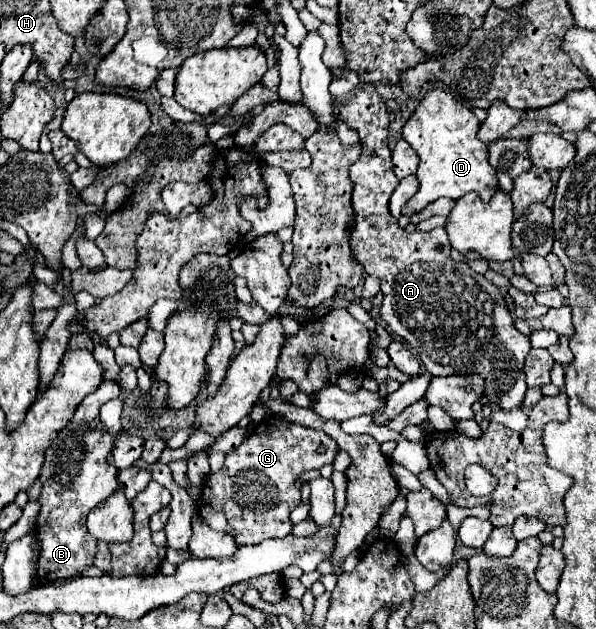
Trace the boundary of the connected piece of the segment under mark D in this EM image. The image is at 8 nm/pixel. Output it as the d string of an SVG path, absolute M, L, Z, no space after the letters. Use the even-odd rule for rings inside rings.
M434 88L424 96L424 100L402 130L402 138L420 156L420 166L416 172L420 180L420 190L414 198L410 198L410 202L406 202L402 214L418 214L442 196L458 200L468 192L476 192L482 202L488 202L496 194L496 170L488 162L488 146L476 138L478 128L480 122L474 112L464 104L456 102L450 92Z

